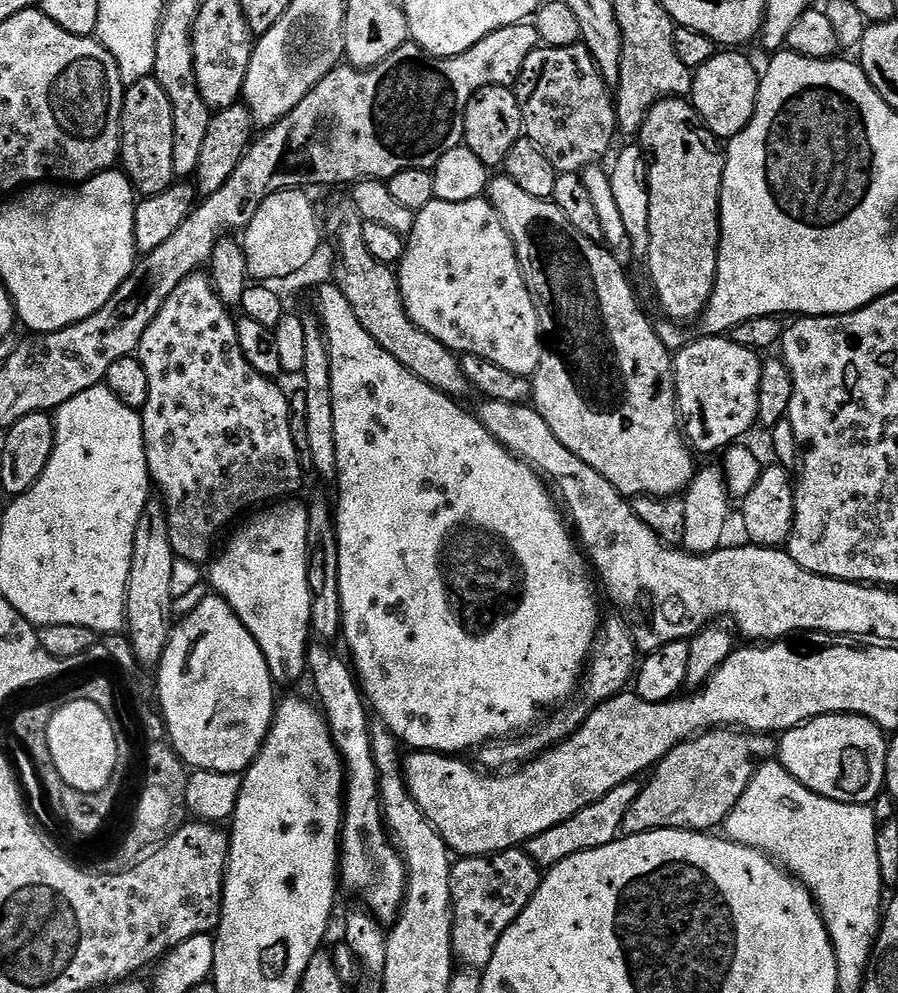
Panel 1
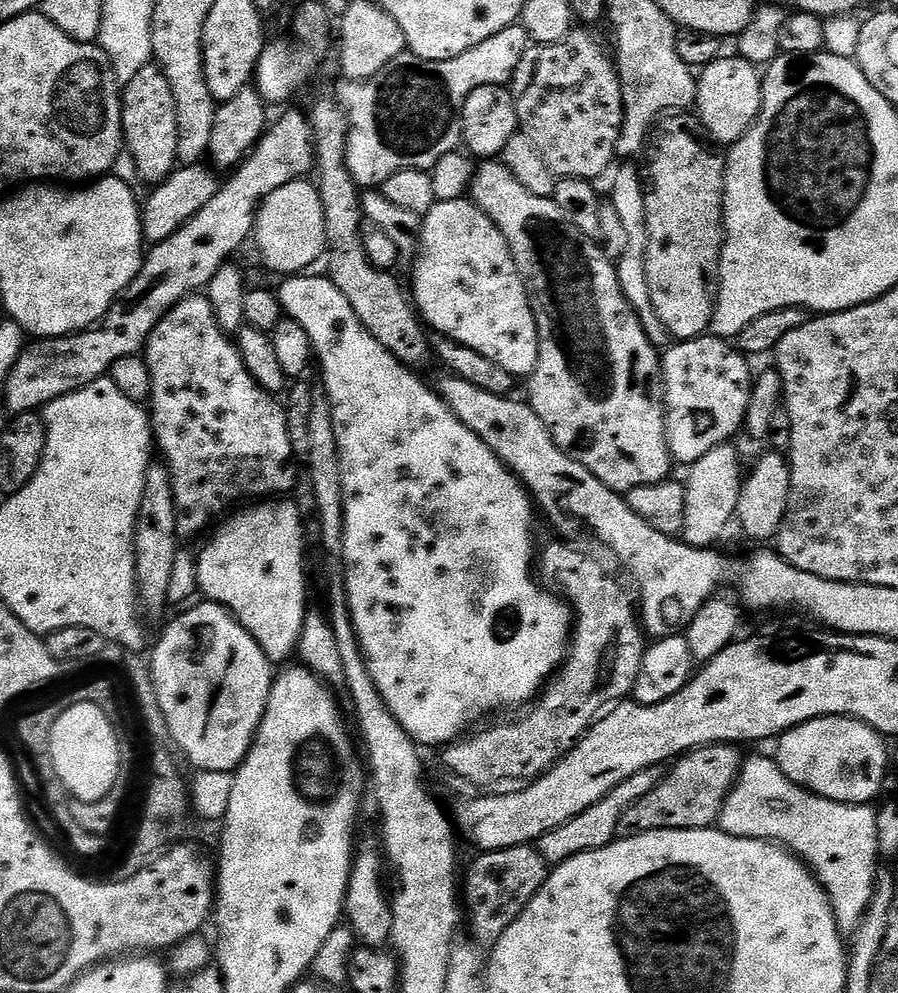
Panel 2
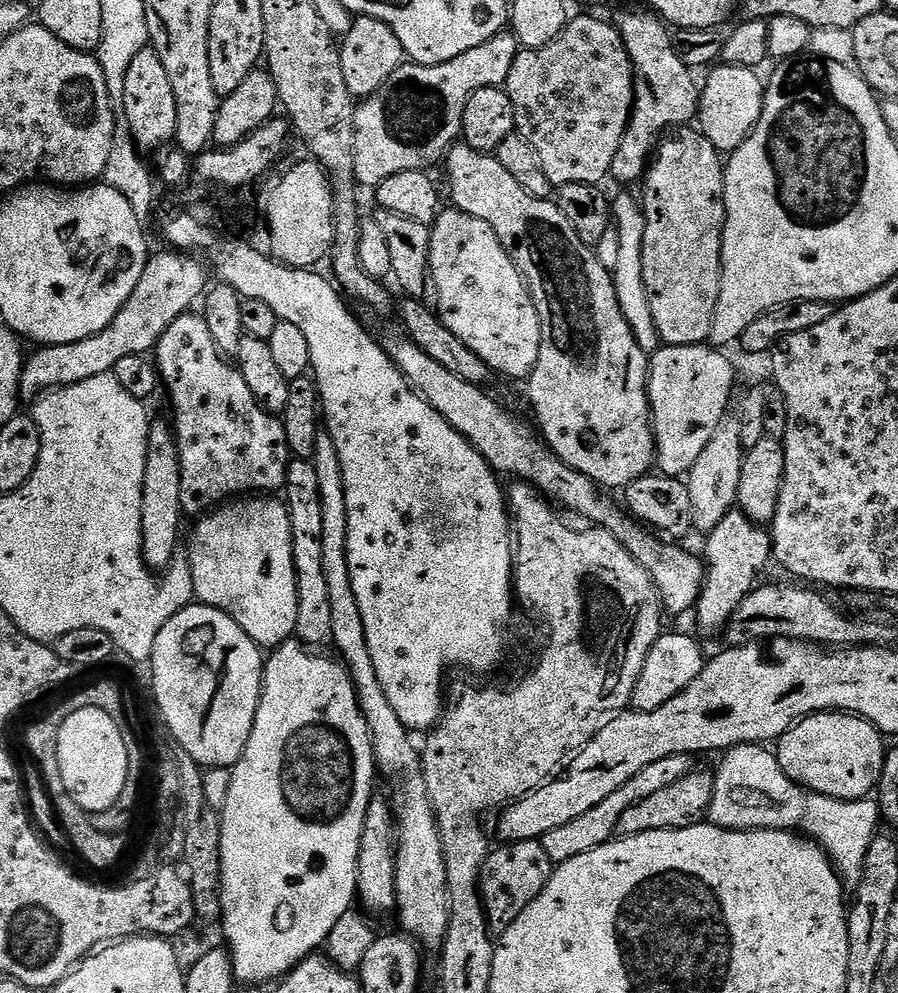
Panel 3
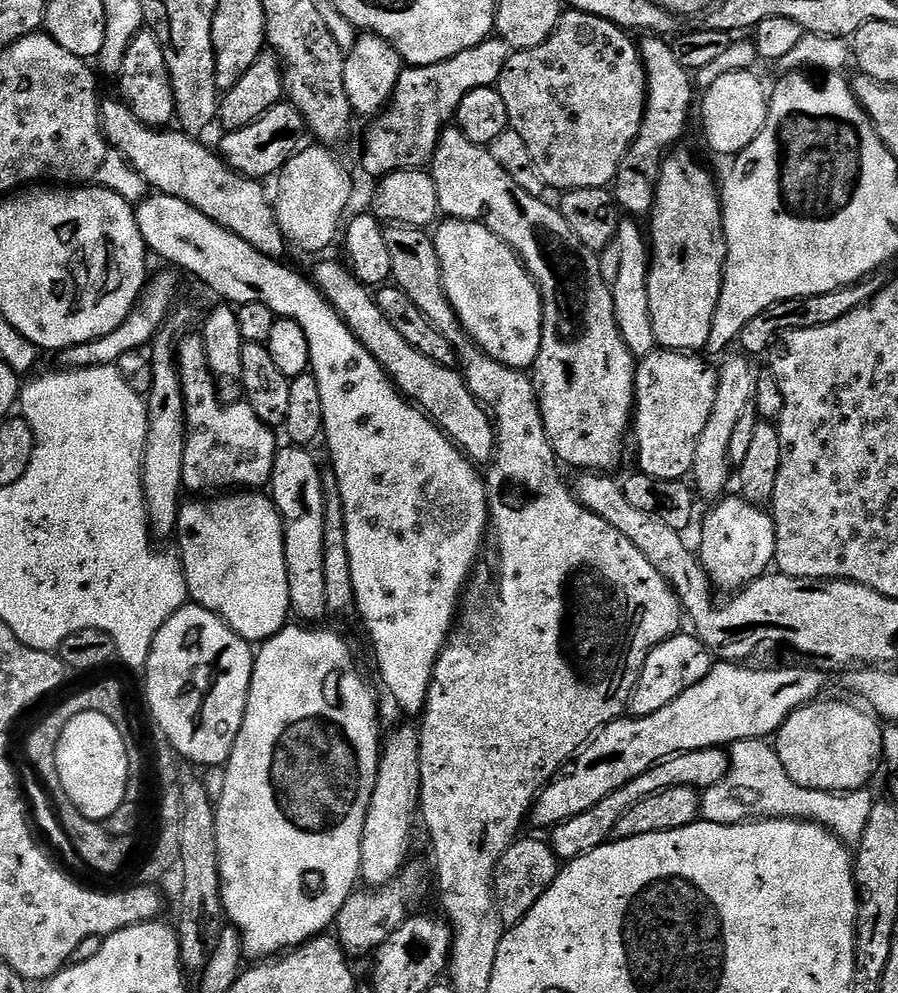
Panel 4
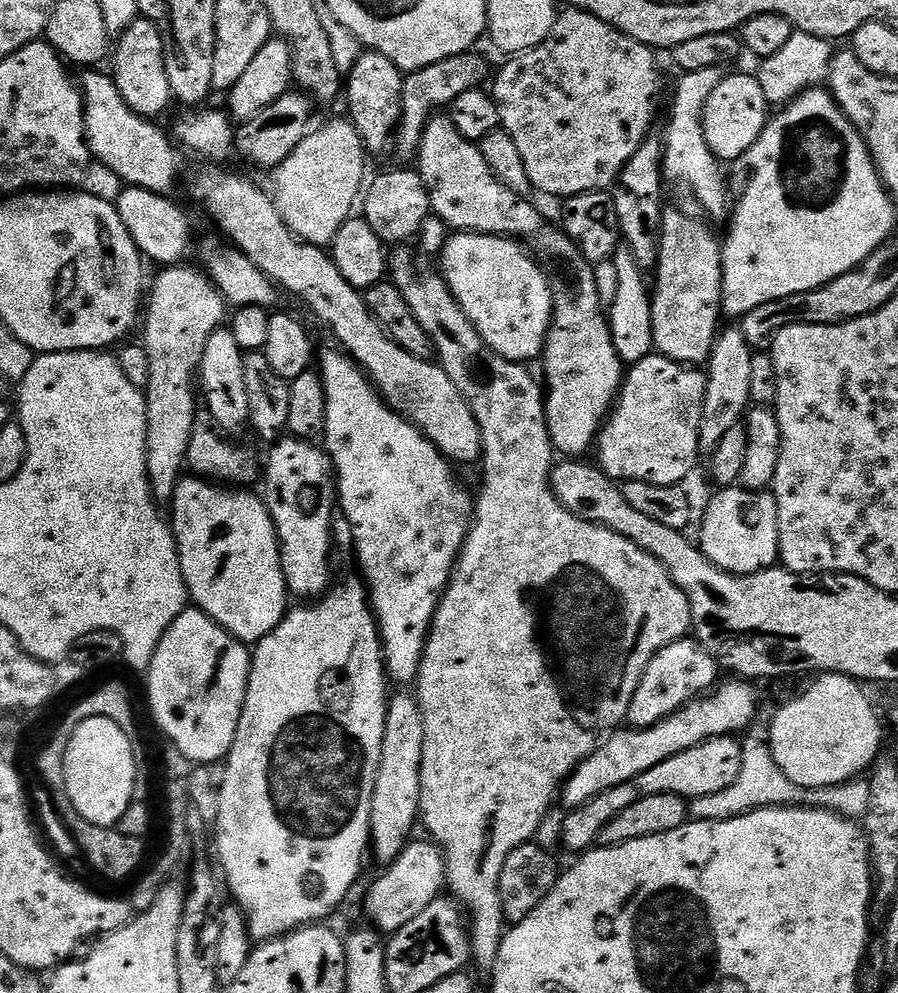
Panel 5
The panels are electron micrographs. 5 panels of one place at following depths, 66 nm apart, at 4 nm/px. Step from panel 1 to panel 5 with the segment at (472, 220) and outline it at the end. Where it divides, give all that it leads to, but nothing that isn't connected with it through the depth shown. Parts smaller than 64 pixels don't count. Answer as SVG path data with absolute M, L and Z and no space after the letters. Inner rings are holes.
M453 231L442 249L442 275L450 286L458 306L466 310L466 318L482 334L482 342L502 358L517 362L532 362L544 351L548 328L552 325L552 291L546 274L526 251L523 243L506 236L488 236L485 232Z

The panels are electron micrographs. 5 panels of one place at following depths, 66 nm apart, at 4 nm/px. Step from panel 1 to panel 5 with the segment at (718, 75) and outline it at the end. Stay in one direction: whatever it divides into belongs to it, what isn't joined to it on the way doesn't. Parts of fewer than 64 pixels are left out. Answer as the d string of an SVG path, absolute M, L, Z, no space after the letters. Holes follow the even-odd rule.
M725 75L704 107L706 146L710 146L717 160L735 162L742 154L746 154L746 150L750 150L750 146L754 146L754 142L758 142L769 119L770 105L762 94L762 86L757 77Z

